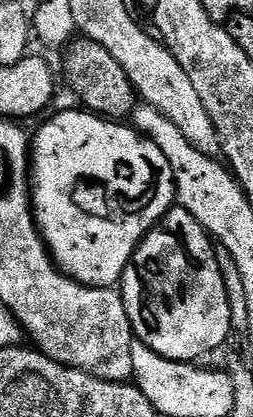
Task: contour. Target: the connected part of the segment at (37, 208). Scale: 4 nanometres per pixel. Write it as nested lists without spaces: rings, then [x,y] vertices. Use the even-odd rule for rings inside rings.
[[[76,109],[54,114],[37,133],[34,133],[34,140],[30,145],[30,200],[36,228],[40,230],[40,236],[43,237],[45,246],[60,272],[80,285],[90,285],[94,289],[111,289],[119,286],[124,268],[132,261],[136,246],[144,240],[146,224],[144,225],[144,217],[140,212],[152,201],[152,184],[156,181],[156,169],[148,158],[149,142],[135,128],[127,124],[120,125],[124,123],[115,123],[110,119],[103,119],[90,111]]]

